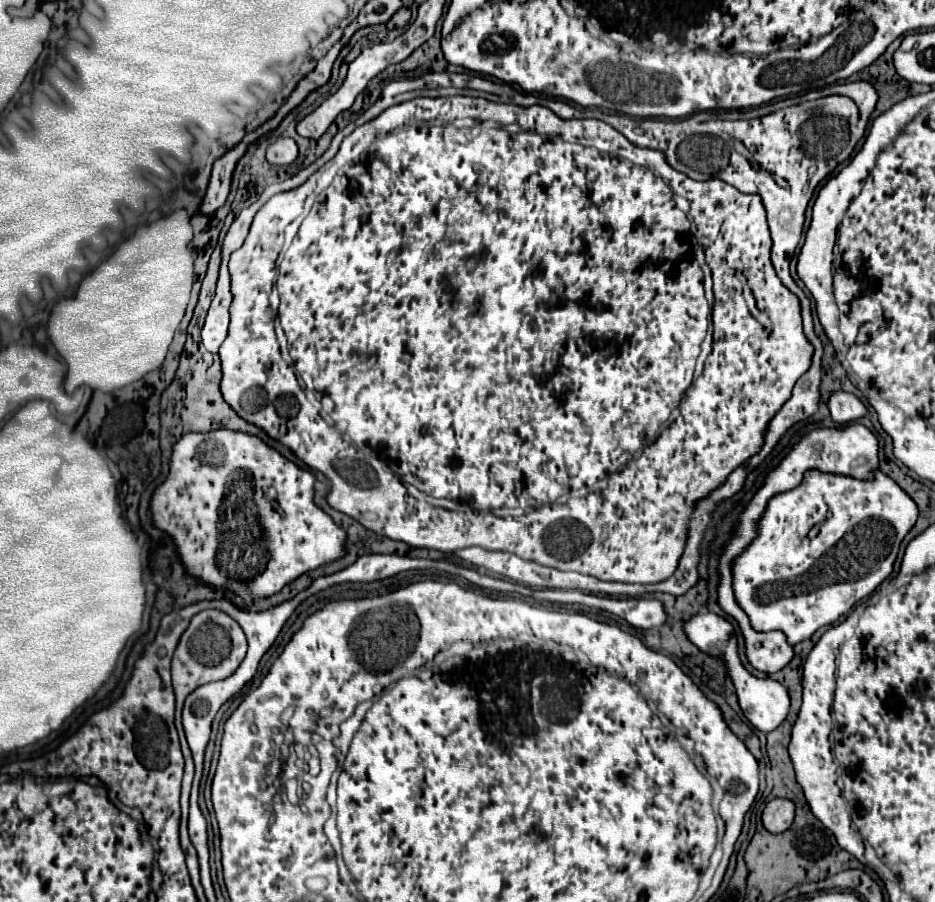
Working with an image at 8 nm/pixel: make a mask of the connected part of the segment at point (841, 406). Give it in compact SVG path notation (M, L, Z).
M843 390L831 392L827 406L829 406L833 422L837 422L837 424L849 424L867 412L863 402L855 394L843 392Z

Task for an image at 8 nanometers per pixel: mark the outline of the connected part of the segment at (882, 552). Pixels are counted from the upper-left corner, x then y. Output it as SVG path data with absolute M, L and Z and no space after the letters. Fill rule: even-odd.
M807 470L799 486L775 494L767 502L763 516L757 520L757 536L731 562L735 600L749 616L753 630L781 630L787 642L803 642L821 626L835 624L839 616L849 612L859 600L867 598L893 572L899 544L913 528L917 514L917 504L881 470L875 470L871 480ZM817 524L819 532L809 538L811 528Z

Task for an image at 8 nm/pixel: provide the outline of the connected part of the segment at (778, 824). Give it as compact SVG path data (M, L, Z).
M775 798L771 800L763 814L761 814L761 822L763 822L763 828L771 834L779 834L783 830L787 830L787 826L791 826L793 822L793 802L787 800L787 798Z

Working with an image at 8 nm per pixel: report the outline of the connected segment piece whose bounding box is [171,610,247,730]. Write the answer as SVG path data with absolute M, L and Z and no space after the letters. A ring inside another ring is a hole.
M203 610L195 614L179 638L179 646L171 658L171 676L173 688L177 696L177 712L175 712L175 726L181 728L181 708L185 698L199 686L215 680L223 680L231 676L247 652L247 640L243 630L221 610Z

